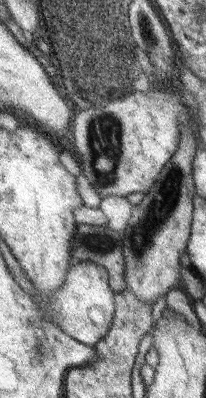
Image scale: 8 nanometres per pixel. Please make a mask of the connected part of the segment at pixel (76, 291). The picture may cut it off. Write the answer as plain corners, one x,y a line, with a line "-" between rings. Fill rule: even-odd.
94,262
72,264
64,285
54,291
46,303
40,302
66,335
91,347
109,334
117,310
116,294
109,286
109,272
104,266
98,266

